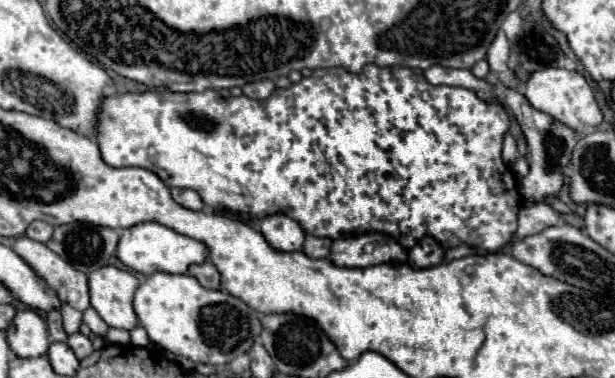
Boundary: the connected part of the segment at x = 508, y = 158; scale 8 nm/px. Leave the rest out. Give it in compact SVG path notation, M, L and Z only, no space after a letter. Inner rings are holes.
M506 134L504 136L504 148L502 148L502 160L512 166L518 158L518 152L516 152L516 140L512 138L512 134Z

